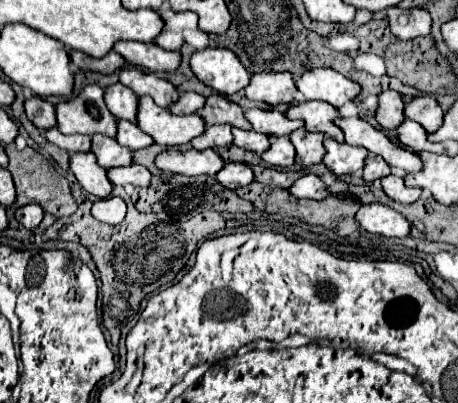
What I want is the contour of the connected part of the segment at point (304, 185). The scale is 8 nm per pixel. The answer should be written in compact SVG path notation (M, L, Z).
M306 174L298 178L288 190L296 198L312 198L312 200L324 200L330 194L326 184L316 174Z

